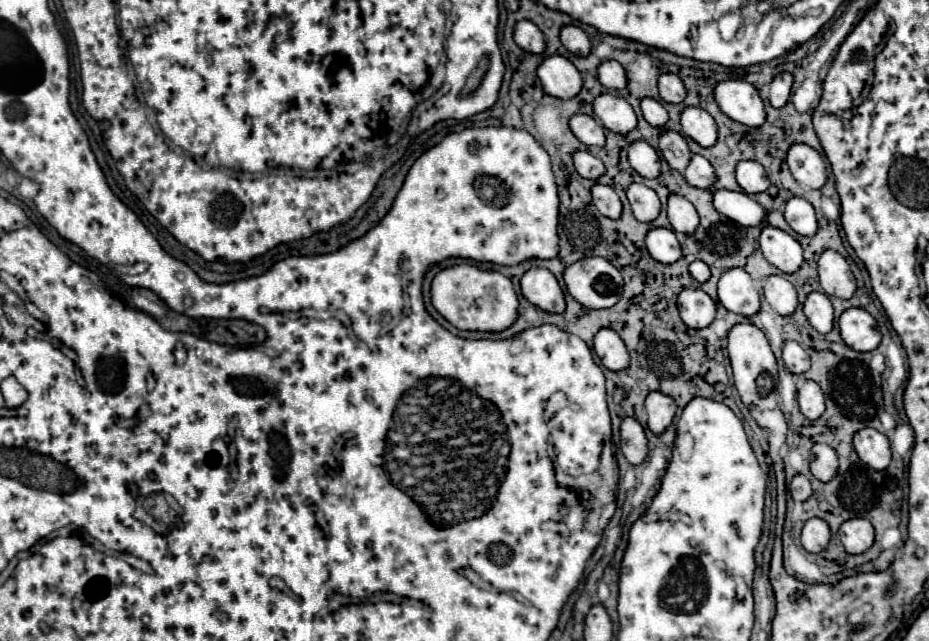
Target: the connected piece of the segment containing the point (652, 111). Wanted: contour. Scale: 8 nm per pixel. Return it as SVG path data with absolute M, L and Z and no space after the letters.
M650 98L642 100L642 114L644 114L646 122L648 122L650 126L656 126L656 128L666 126L666 122L668 122L668 112L666 112L666 108L664 108L660 102L650 100Z

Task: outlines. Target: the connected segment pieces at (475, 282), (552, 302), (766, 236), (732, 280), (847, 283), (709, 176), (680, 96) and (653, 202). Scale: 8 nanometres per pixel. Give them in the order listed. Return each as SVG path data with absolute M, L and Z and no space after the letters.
M470 264L452 266L436 274L432 282L432 304L458 330L502 332L518 318L518 296L512 282L500 272L486 272Z
M532 268L528 270L522 280L522 296L534 304L536 308L552 314L564 314L566 302L564 302L564 290L560 288L554 274L546 268Z
M768 226L762 230L760 248L764 258L784 274L798 272L804 262L802 246L798 244L798 240L778 228Z
M732 268L720 278L718 300L726 310L746 318L758 314L760 310L760 294L748 272L742 268Z
M826 250L818 260L820 284L828 296L852 298L856 292L856 278L850 270L850 264L834 250Z
M696 154L696 156L692 156L690 166L684 172L684 178L692 186L702 188L702 190L708 190L716 182L716 172L714 172L714 166L706 158L702 158L702 156Z
M662 74L658 80L658 88L660 88L660 98L668 104L680 104L686 98L686 88L682 80L674 74Z
M630 184L626 196L630 200L632 212L634 212L638 222L650 224L650 222L654 222L658 218L662 206L660 206L658 194L652 188L646 188L644 184Z

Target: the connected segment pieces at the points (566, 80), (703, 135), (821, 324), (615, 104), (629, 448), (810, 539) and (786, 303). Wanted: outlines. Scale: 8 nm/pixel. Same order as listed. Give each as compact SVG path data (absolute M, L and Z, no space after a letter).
M548 56L538 68L538 78L546 94L562 100L574 98L582 88L580 72L564 56Z
M686 108L682 112L682 132L698 142L702 148L710 148L718 140L718 128L714 118L702 108Z
M822 292L808 294L808 298L804 302L804 314L806 314L808 322L820 334L828 334L832 330L832 326L834 326L834 308L832 308L832 302Z
M602 94L598 96L598 100L594 100L594 116L602 122L604 128L622 136L632 132L638 124L632 106L624 98L614 94Z
M626 418L626 420L622 422L620 434L622 434L622 444L620 444L620 448L622 448L624 456L626 456L626 460L628 460L632 466L642 464L644 458L646 458L646 454L648 454L644 428L638 424L638 420Z
M810 518L804 528L802 528L802 546L808 550L808 552L822 552L828 542L830 542L830 528L828 524L822 520L822 518Z
M768 276L764 284L764 296L768 304L782 316L794 314L798 308L798 296L794 286L782 276Z

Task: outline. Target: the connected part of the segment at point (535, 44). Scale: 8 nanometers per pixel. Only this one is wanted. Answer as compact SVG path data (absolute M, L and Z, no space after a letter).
M522 20L522 22L516 24L514 42L516 42L522 50L532 52L532 54L542 54L544 48L546 48L544 34L540 32L540 28L538 28L536 24L530 24L528 20Z

